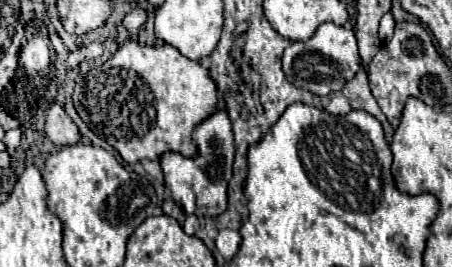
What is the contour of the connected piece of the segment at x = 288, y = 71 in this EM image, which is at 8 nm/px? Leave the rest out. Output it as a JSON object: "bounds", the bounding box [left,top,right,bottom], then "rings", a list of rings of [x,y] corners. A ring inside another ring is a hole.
{"bounds":[282,23,360,97],"rings":[[[322,23],[314,37],[308,41],[290,43],[282,55],[282,71],[286,81],[294,87],[306,89],[318,97],[326,97],[334,91],[340,91],[346,81],[350,81],[360,69],[358,45],[354,31],[350,27],[340,27],[334,23]]]}

